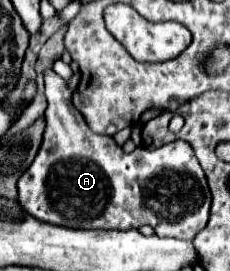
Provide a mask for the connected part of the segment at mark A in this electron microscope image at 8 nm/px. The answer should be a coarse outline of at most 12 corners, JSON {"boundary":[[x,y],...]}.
{"boundary":[[45,72],[19,178],[43,222],[193,240],[207,178],[183,140],[131,154]]}

